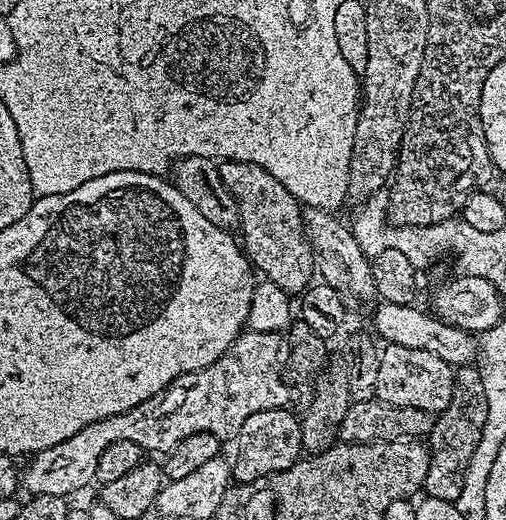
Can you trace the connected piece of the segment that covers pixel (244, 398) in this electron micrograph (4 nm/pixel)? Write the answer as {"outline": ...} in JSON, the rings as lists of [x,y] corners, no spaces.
{"outline":[[[243,331],[239,337],[234,340],[232,343],[232,347],[228,347],[228,351],[224,351],[224,355],[220,355],[220,359],[216,359],[216,363],[208,363],[208,367],[204,367],[200,371],[192,371],[191,373],[185,373],[184,375],[180,375],[170,386],[166,389],[163,389],[162,392],[157,393],[156,395],[152,395],[152,399],[144,399],[144,403],[140,403],[136,407],[132,407],[128,411],[124,411],[120,415],[108,415],[108,419],[100,419],[99,421],[93,421],[92,423],[88,423],[85,425],[80,431],[76,431],[76,435],[72,435],[72,439],[64,439],[64,443],[56,443],[56,447],[48,447],[44,451],[40,451],[39,453],[33,454],[29,458],[30,466],[27,469],[24,469],[24,489],[27,489],[27,494],[39,497],[40,495],[56,495],[57,497],[69,498],[71,496],[70,493],[74,493],[77,489],[82,489],[86,484],[91,484],[94,481],[94,476],[96,475],[96,463],[100,463],[100,455],[104,455],[104,450],[107,447],[112,447],[112,443],[120,443],[123,441],[124,443],[136,443],[136,447],[140,447],[147,454],[150,455],[158,455],[154,453],[159,453],[159,455],[165,455],[170,452],[171,449],[175,449],[180,443],[184,443],[184,439],[188,439],[188,435],[196,435],[197,433],[211,433],[212,435],[216,435],[220,439],[226,439],[226,437],[230,437],[230,439],[237,438],[238,432],[240,431],[240,427],[244,423],[244,419],[248,419],[248,415],[256,415],[256,411],[272,411],[273,409],[284,409],[287,408],[291,404],[290,402],[290,385],[286,382],[286,377],[282,372],[287,372],[288,369],[288,358],[286,355],[286,339],[282,333],[269,333],[268,331]]]}

